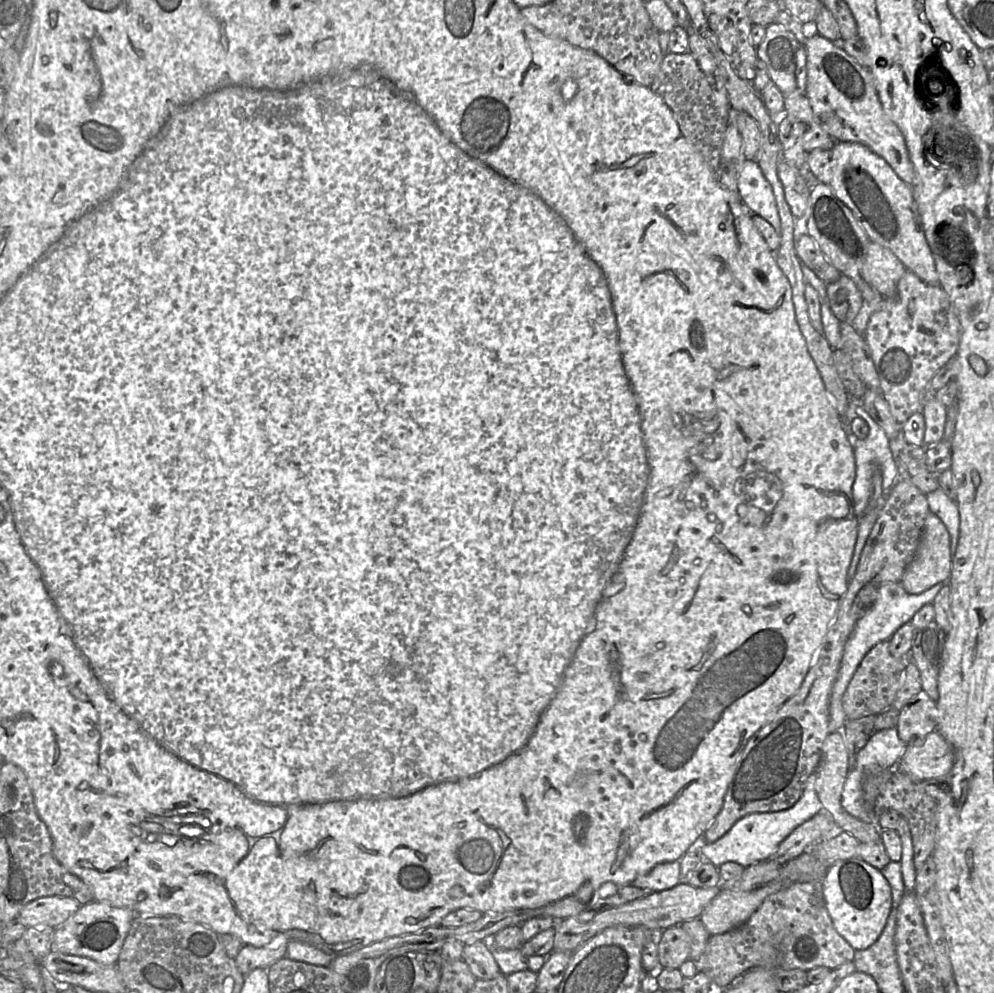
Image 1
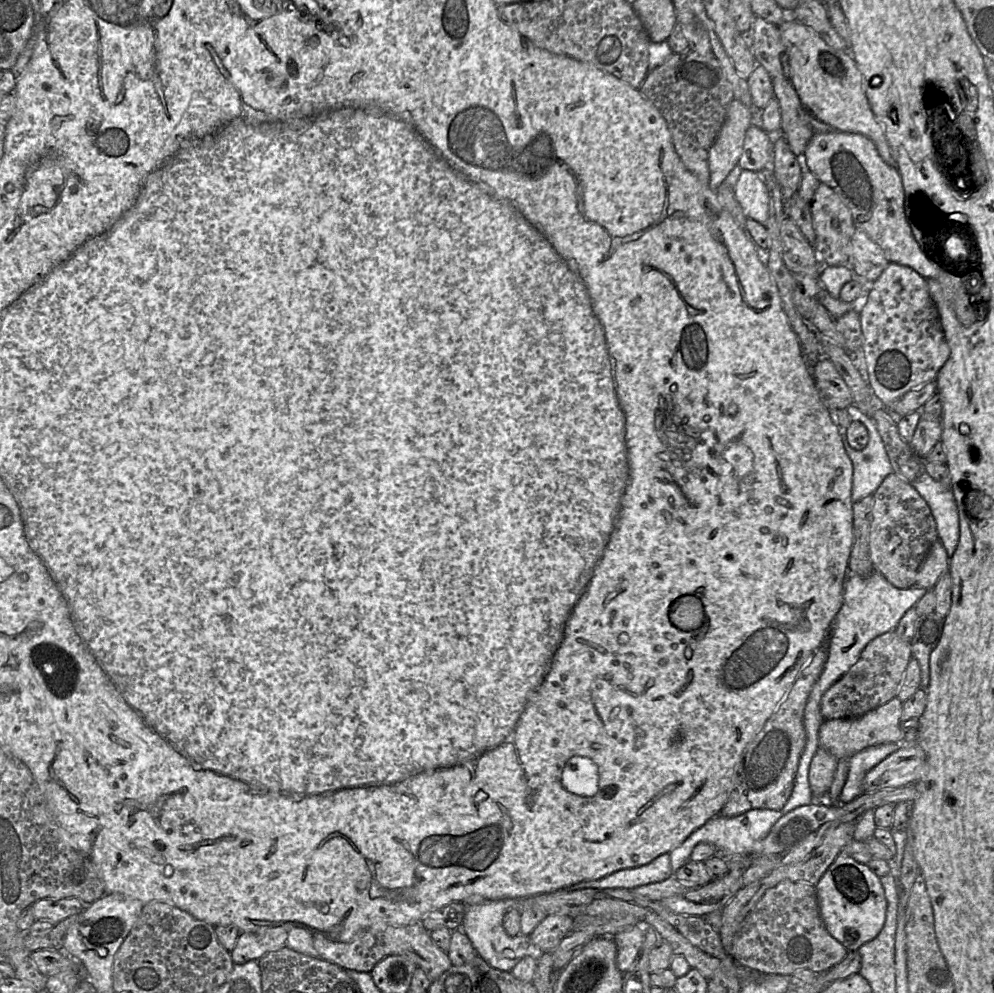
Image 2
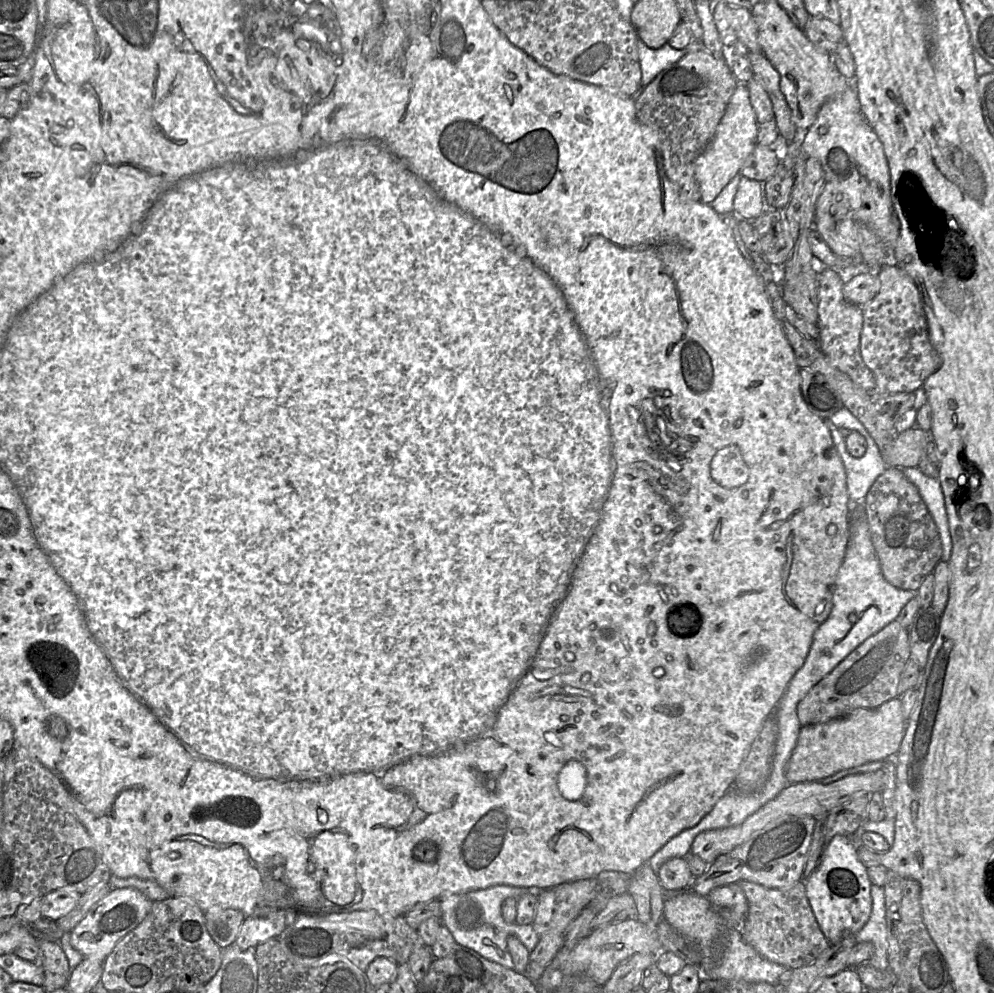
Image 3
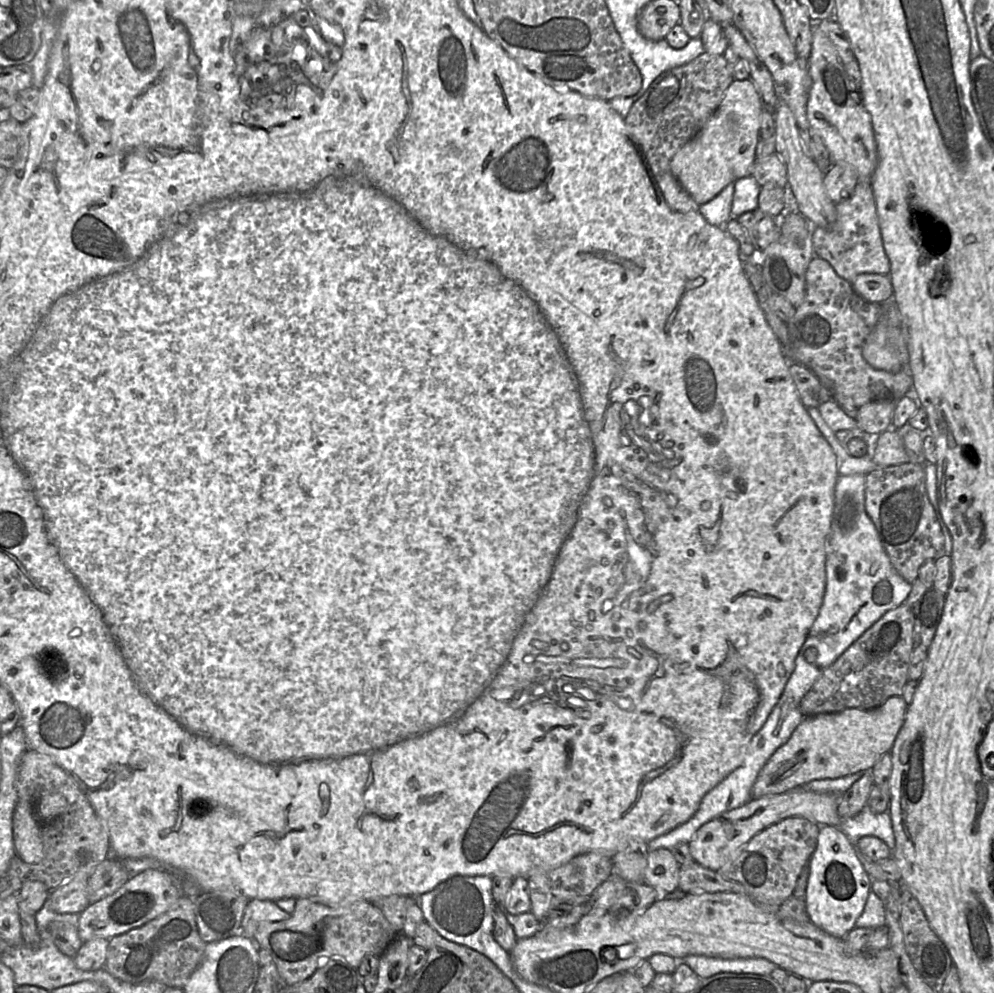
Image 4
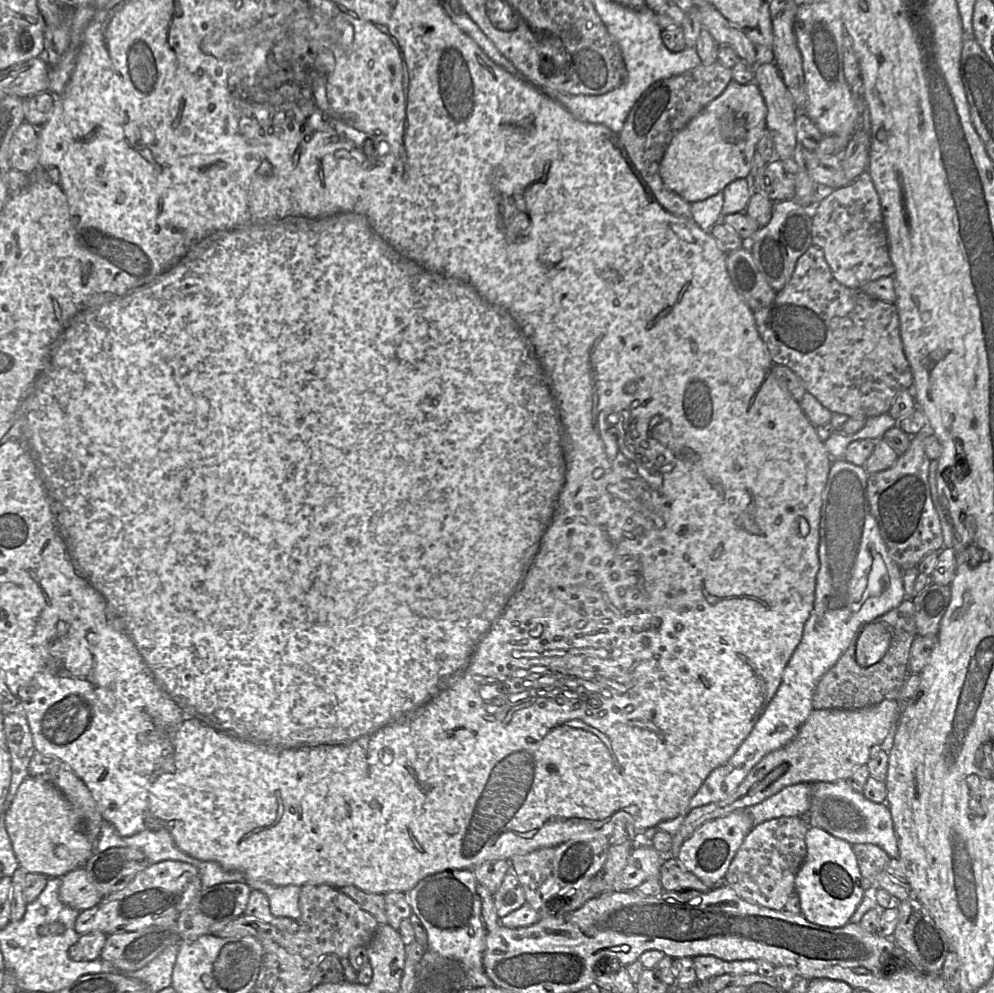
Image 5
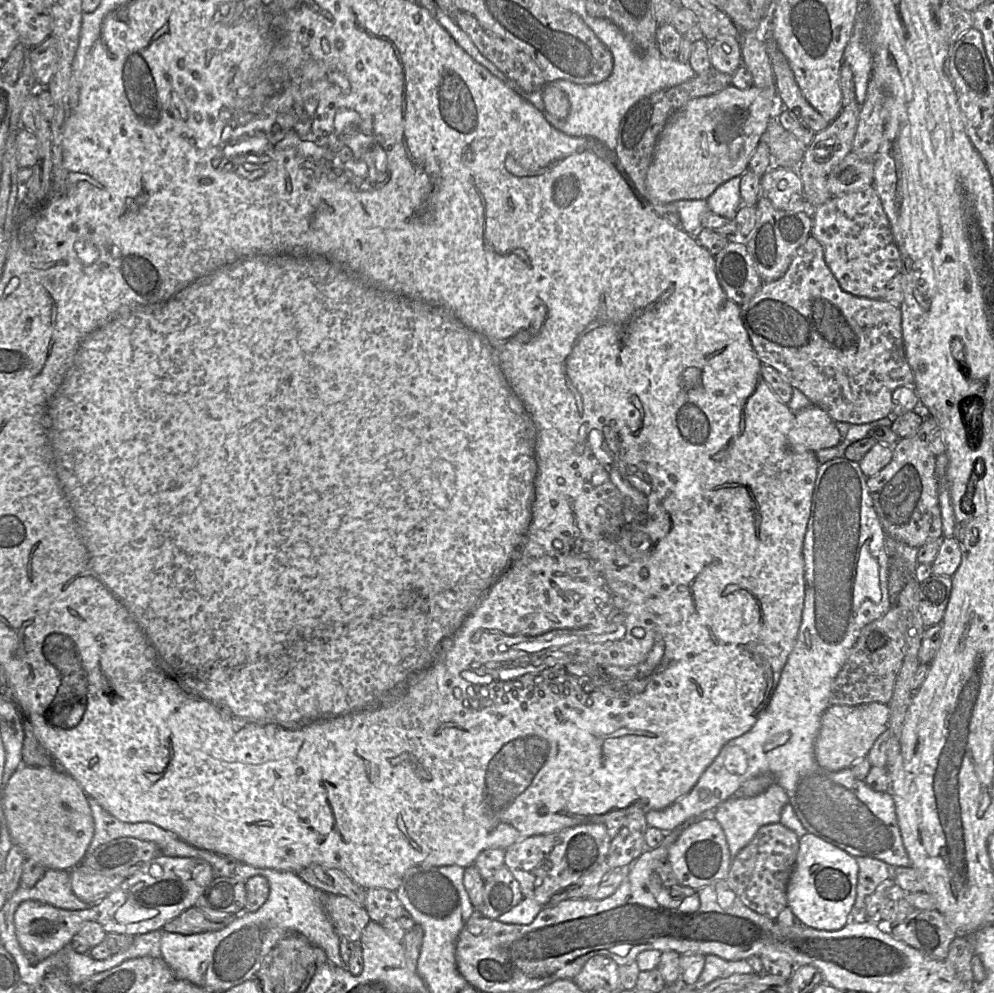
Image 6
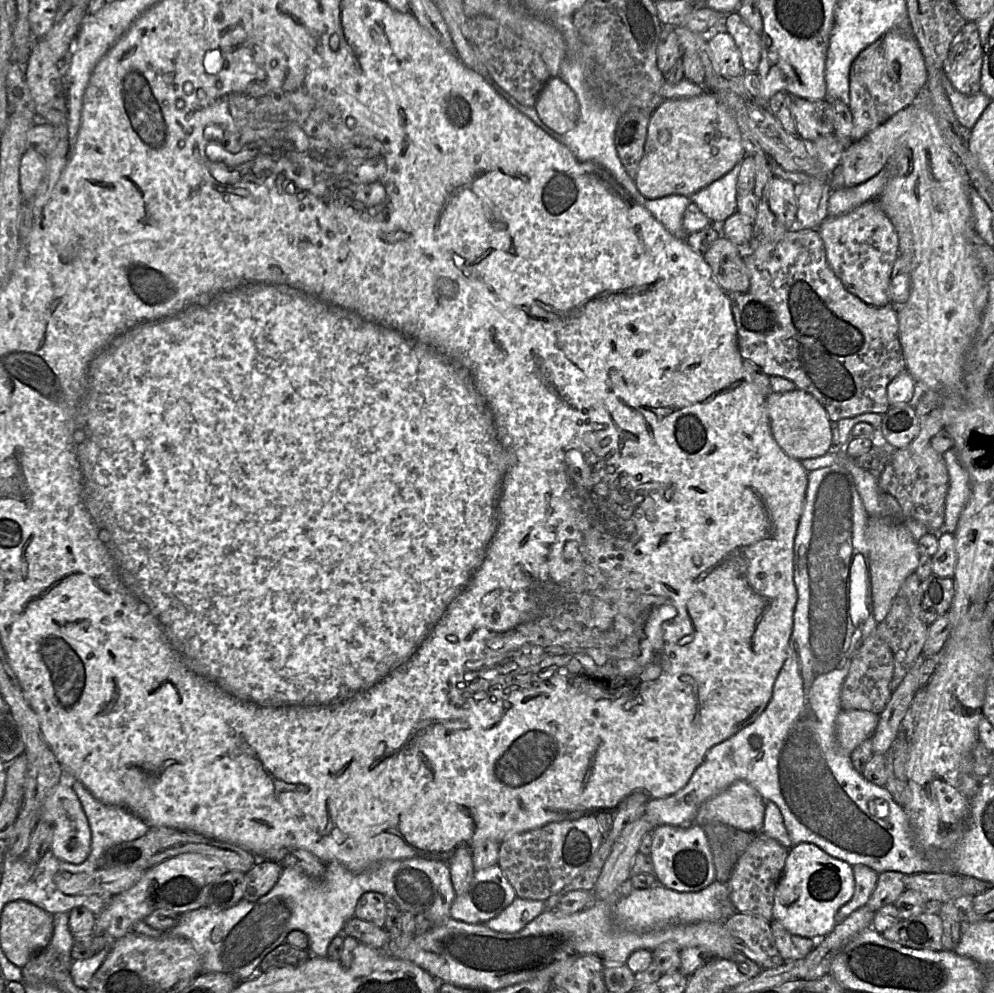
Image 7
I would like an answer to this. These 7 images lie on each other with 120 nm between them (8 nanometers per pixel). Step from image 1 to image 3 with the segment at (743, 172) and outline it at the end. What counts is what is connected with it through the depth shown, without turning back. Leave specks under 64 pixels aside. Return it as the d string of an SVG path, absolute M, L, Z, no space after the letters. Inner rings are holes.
M742 176L734 199L734 211L754 220L765 211L764 183Z

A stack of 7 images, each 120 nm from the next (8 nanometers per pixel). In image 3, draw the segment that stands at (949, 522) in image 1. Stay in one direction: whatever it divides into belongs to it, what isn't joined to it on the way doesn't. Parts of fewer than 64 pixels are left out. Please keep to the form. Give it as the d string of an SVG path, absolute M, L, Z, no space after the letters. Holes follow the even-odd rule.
M919 467L901 468L910 482L918 489L937 526L942 543L942 561L949 562L952 554L952 538L948 524L945 500L938 478L925 475Z

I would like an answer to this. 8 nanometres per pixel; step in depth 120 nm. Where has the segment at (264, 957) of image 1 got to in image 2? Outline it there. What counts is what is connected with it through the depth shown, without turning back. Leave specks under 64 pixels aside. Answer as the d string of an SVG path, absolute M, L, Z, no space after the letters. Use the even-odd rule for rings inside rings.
M270 927L263 932L242 932L230 952L234 964L259 960L264 955L286 946L288 932L284 927Z

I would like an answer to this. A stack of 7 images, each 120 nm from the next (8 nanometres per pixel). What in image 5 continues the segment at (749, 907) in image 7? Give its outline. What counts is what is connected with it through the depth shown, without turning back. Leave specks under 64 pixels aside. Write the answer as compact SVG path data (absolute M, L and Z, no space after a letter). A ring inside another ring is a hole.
M802 817L774 818L755 826L734 856L724 882L747 902L777 911L784 910L789 897L795 892L796 876L807 855L805 836L808 829L809 826Z

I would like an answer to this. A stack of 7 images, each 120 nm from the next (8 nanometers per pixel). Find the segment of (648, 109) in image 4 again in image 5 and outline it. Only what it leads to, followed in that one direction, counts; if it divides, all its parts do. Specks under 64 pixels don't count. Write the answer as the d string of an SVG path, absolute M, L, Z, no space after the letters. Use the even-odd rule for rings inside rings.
M718 60L713 64L699 64L681 74L661 79L646 89L632 106L625 119L623 129L618 134L619 143L624 149L632 166L650 188L657 202L675 216L692 218L690 203L668 189L659 174L660 162L673 137L694 119L711 101L720 96L732 80L732 69L725 67Z

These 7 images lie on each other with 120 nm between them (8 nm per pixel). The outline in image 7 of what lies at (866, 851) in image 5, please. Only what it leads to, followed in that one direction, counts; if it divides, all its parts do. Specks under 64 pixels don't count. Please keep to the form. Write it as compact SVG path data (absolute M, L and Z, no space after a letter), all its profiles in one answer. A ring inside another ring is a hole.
M857 864L852 867L855 891L851 900L837 911L836 924L842 922L855 910L867 905L878 880L879 874L868 866Z

